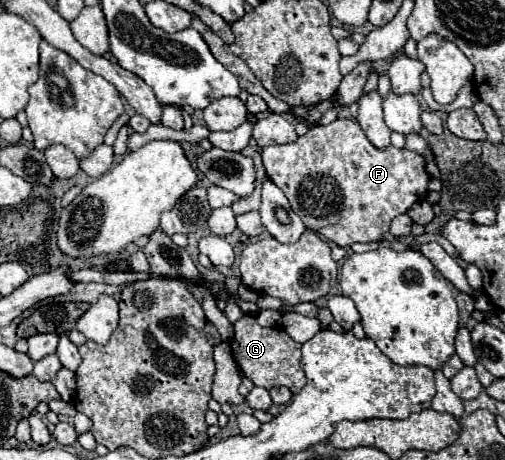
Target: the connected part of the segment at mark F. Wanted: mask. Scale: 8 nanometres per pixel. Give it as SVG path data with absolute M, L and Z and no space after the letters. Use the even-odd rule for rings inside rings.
M336 118L328 126L312 126L308 134L298 136L296 142L266 146L260 154L266 174L286 194L292 210L302 218L304 226L342 248L352 246L354 242L386 240L390 222L408 212L412 204L424 200L428 194L430 176L426 172L426 160L420 154L396 146L376 148L370 144L360 124L348 118Z

